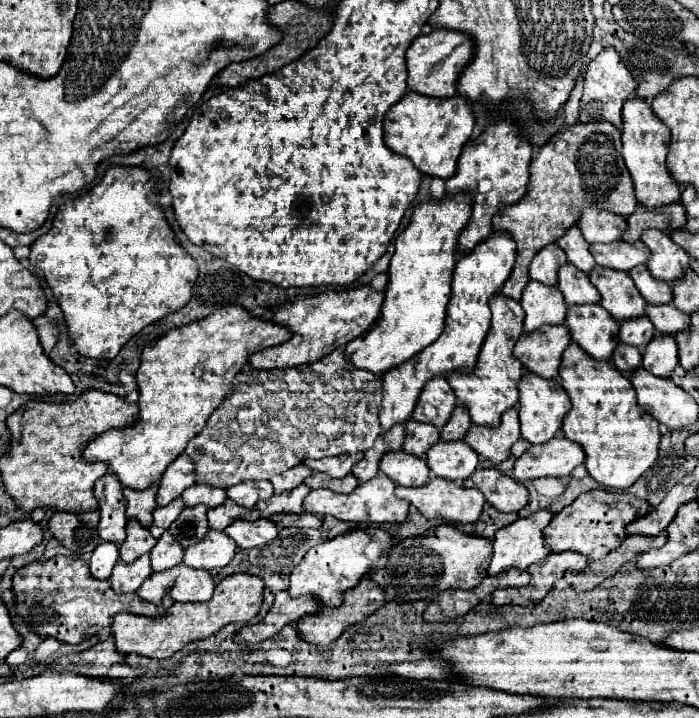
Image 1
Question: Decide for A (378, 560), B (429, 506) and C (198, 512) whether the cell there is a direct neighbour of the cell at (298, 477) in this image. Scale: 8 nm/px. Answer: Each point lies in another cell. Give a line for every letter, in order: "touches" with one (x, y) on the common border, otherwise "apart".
A: apart
B: apart
C: apart

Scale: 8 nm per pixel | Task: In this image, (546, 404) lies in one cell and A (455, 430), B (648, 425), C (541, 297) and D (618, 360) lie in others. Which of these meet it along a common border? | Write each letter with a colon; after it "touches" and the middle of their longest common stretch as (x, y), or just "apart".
A: apart
B: touches (569, 401)
C: apart
D: apart

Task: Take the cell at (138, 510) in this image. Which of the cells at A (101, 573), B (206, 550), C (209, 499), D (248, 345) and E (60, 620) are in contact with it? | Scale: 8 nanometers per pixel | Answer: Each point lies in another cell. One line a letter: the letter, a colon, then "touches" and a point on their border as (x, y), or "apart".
A: apart
B: apart
C: apart
D: touches (140, 489)
E: apart

